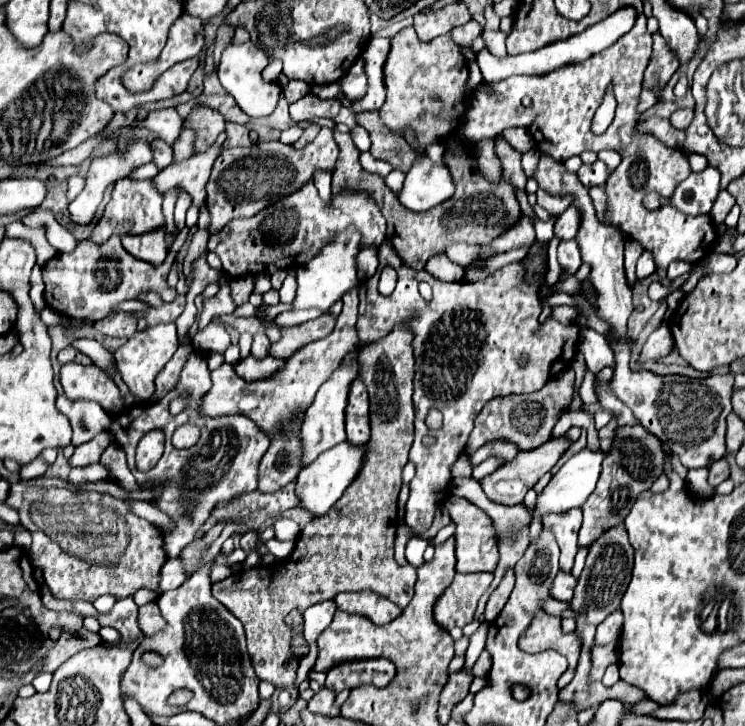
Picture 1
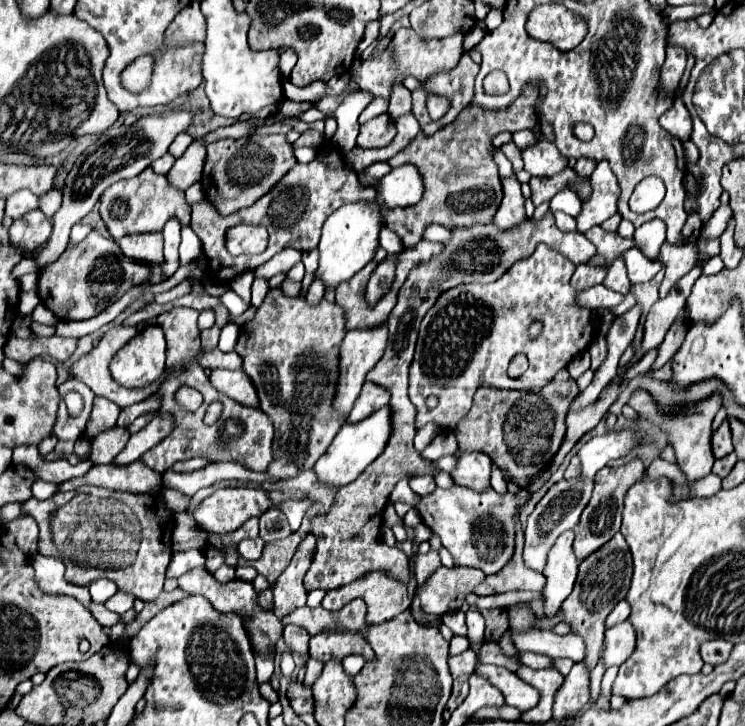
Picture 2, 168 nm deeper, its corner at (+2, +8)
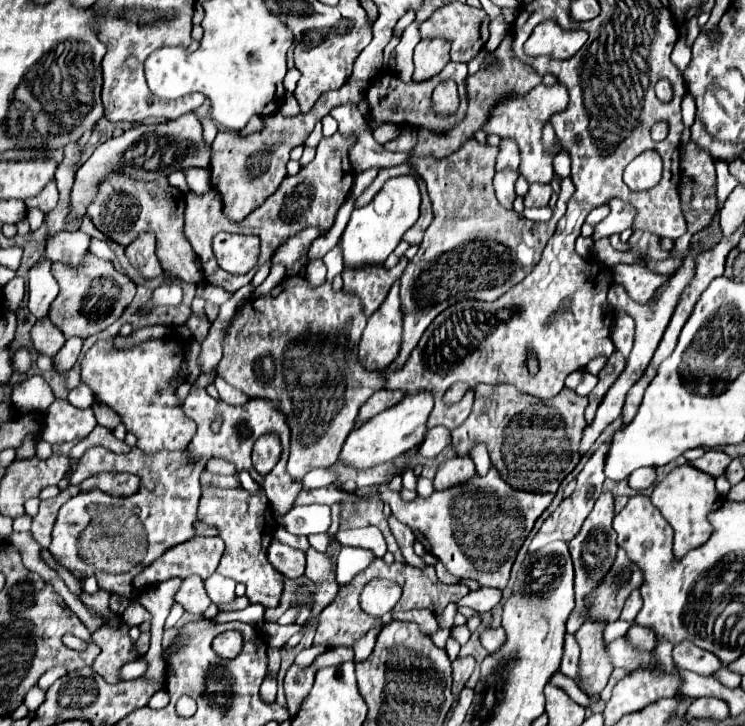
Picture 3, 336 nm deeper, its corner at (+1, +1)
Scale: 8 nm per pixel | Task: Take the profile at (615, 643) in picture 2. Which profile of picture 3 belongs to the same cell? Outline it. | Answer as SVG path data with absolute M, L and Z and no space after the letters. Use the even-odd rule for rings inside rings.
M633 624L633 626L627 630L625 638L627 638L629 644L631 644L635 650L639 650L639 652L651 652L651 650L655 648L655 634L653 634L653 630L643 628L643 626L639 626L639 624Z

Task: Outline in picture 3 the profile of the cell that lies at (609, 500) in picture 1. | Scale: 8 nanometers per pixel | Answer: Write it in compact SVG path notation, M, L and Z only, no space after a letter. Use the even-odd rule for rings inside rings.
M605 492L597 498L595 508L591 510L591 514L587 516L587 520L583 522L583 528L579 530L579 534L569 542L569 550L571 550L571 558L575 564L575 610L571 612L569 620L567 620L567 632L575 634L577 628L585 622L587 612L585 612L585 604L583 598L597 586L597 582L609 572L609 566L615 560L615 552L617 552L617 534L613 530L613 516L615 516L615 498L611 492Z

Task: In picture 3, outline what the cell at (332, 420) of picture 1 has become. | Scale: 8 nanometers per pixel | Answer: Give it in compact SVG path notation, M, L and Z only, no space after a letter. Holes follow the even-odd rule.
M399 282L389 290L387 300L367 320L359 342L359 362L365 370L375 372L395 360L401 346L401 308Z

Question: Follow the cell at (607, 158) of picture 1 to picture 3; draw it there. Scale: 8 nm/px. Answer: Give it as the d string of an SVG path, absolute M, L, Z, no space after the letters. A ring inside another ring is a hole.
M611 198L609 200L609 216L605 220L601 220L597 226L595 226L595 232L593 232L593 240L599 240L603 236L611 236L611 234L621 234L623 230L631 228L631 222L633 222L633 216L635 216L635 208L619 198Z

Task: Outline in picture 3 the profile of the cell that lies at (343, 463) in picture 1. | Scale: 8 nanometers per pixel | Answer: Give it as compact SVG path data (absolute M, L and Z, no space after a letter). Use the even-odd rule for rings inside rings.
M431 394L405 396L397 406L391 406L389 410L367 420L363 426L355 428L343 444L343 450L339 454L339 462L353 468L353 470L369 470L377 464L383 464L383 462L397 458L399 454L413 448L415 444L421 444L425 438L425 422L427 422L431 408L433 408Z

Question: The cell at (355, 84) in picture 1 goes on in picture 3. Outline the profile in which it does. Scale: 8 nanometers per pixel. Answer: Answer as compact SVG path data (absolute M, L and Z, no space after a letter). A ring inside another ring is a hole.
M293 95L286 96L279 111L283 116L286 117L298 115L300 113L300 107L296 98Z

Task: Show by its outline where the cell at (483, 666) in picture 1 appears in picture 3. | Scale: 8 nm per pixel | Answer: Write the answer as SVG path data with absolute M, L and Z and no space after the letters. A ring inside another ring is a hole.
M557 670L557 674L553 674L553 678L549 680L549 684L565 690L577 704L581 704L581 706L587 706L587 704L589 704L589 698L587 698L585 694L581 694L581 690L579 690L579 686L575 684L575 680L569 678L569 676L565 676L561 670Z

